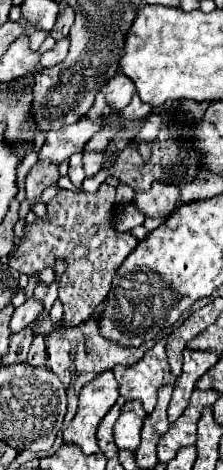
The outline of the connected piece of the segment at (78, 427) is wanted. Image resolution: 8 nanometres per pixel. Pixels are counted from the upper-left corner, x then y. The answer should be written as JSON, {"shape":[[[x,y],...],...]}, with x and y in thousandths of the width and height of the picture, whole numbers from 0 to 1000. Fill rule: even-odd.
{"shape":[[[462,791],[408,809],[354,838],[354,868],[327,898],[291,911],[283,936],[300,945],[345,945],[372,966],[444,962],[435,949],[435,906],[453,889],[507,868],[534,847],[534,821],[507,791]]]}

